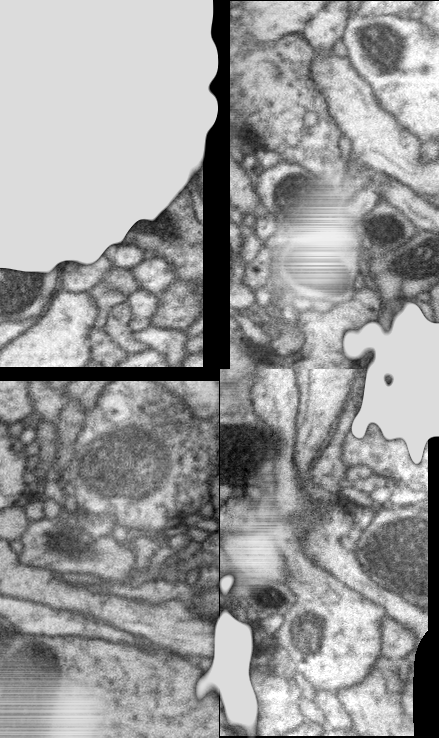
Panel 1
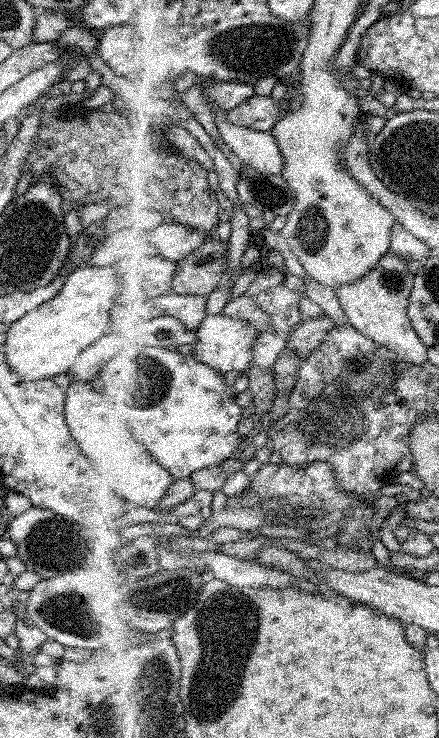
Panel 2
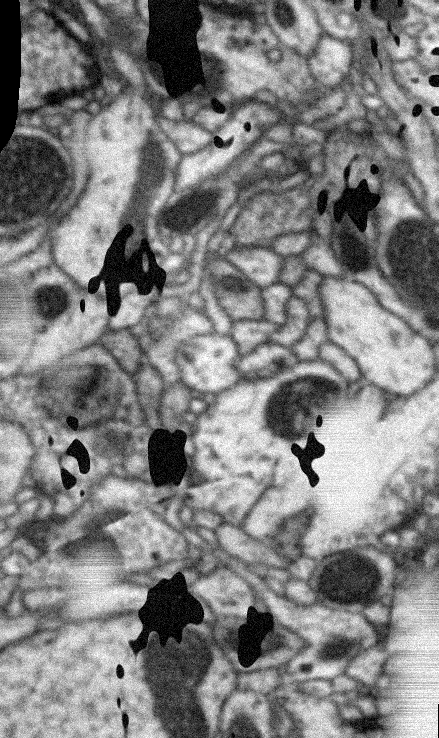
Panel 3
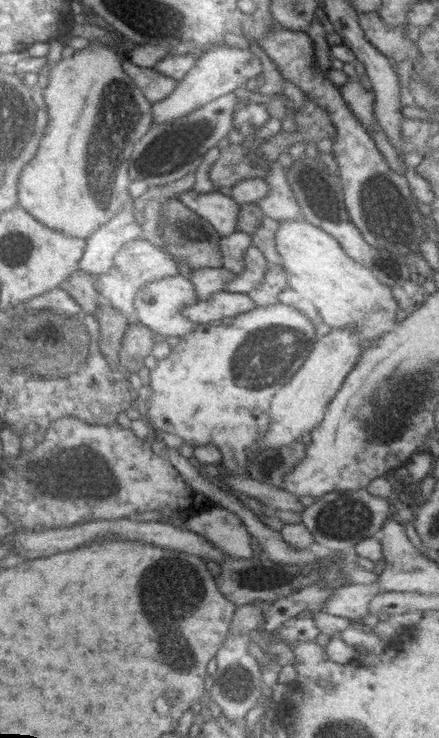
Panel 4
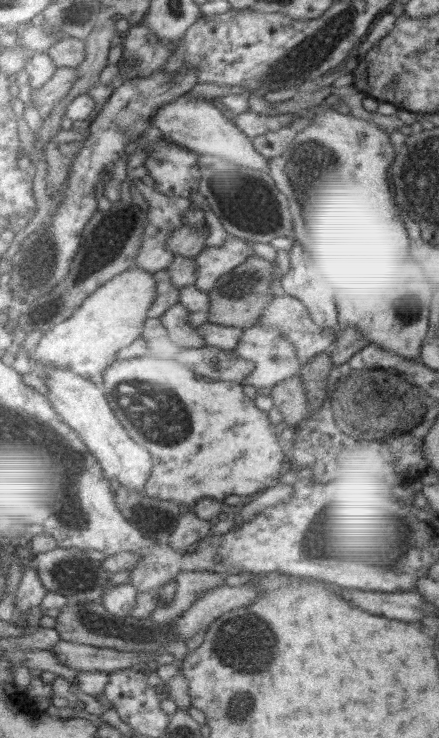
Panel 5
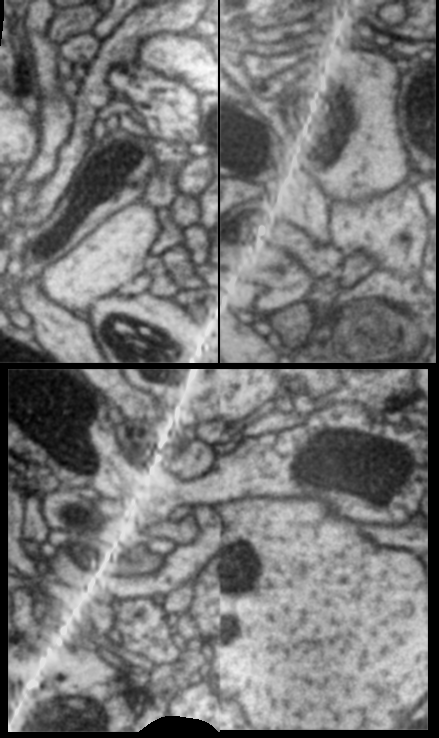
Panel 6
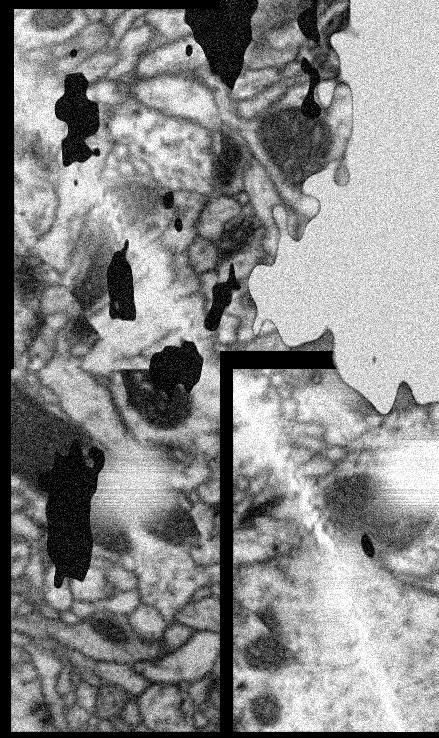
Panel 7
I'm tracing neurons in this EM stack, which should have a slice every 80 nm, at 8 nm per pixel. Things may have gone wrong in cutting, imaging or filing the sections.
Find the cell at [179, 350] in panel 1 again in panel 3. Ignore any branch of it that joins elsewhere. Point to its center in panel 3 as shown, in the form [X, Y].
[247, 334]

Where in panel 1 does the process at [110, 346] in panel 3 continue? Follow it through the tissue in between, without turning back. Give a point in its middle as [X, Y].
[87, 388]

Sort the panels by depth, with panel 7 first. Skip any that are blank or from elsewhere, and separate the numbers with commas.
7, 6, 5, 4, 3, 2, 1

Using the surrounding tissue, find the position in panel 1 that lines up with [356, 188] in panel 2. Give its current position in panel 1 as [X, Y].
[350, 583]

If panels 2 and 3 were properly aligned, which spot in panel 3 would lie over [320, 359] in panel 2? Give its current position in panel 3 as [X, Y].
[123, 381]

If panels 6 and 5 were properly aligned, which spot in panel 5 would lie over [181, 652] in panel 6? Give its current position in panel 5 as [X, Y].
[178, 724]

